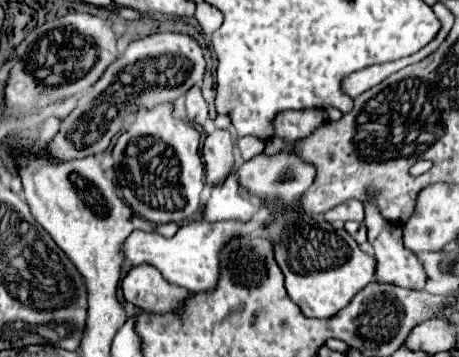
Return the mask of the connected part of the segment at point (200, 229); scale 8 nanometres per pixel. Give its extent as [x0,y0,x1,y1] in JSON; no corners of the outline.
[125,220,249,292]

